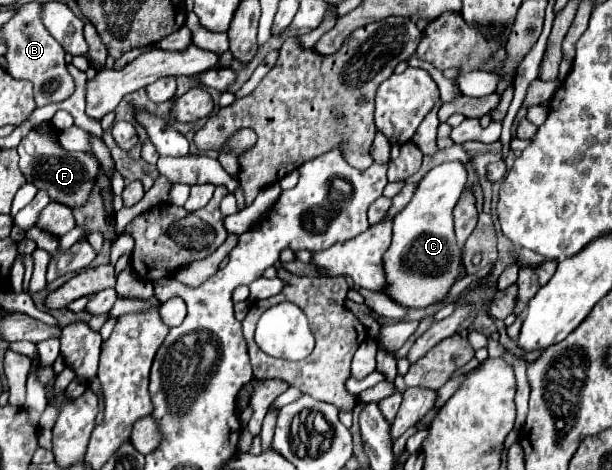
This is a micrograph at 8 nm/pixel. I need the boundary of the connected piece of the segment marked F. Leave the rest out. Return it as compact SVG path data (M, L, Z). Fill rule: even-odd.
M45 121L39 127L31 129L29 135L21 139L17 151L19 151L19 169L21 169L21 173L37 189L47 191L51 201L67 205L71 209L79 209L89 201L91 191L93 191L95 181L97 181L97 175L101 171L99 161L91 153L83 153L83 151L75 153L75 151L63 149L61 143L59 143L59 135L57 135L51 121Z

